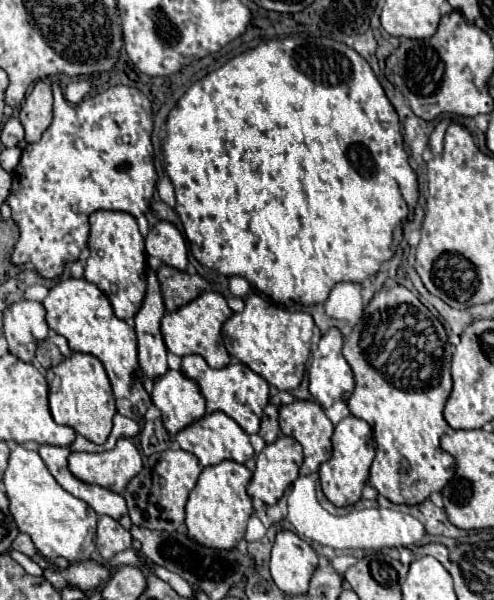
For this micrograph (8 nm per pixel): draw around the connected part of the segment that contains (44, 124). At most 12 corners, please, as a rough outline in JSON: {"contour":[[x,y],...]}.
{"contour":[[37,81],[19,119],[27,143],[39,141],[53,121],[51,87]]}

